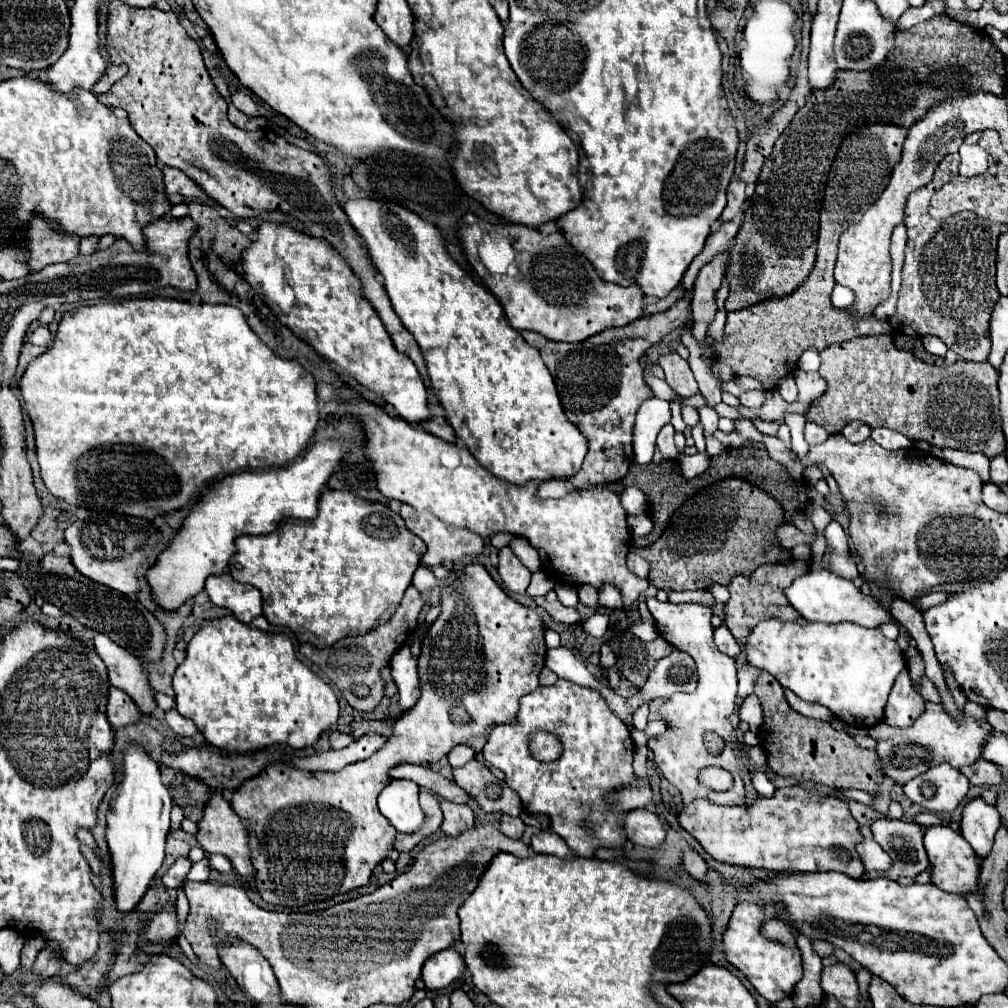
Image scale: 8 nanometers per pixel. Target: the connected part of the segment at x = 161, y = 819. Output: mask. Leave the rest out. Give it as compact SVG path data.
M128 745L124 749L124 779L118 787L118 795L110 803L106 813L106 841L112 861L112 881L114 899L120 913L132 911L156 877L156 871L164 861L164 845L170 829L170 809L172 797L168 787L162 783L158 763L148 757L148 753L138 745Z

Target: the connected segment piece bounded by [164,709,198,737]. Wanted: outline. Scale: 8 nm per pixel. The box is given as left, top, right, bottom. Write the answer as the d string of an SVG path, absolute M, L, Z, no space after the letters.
M176 709L166 711L166 713L164 713L164 719L166 719L168 727L170 727L176 735L180 735L180 737L192 737L192 735L198 731L196 725L194 725L190 719L182 717Z

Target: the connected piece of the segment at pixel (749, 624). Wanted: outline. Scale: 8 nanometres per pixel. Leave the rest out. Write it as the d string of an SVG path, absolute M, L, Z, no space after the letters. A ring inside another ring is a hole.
M790 559L786 563L764 563L750 577L736 575L728 583L730 599L724 605L724 623L732 631L738 643L746 645L746 639L760 621L764 619L784 619L784 621L800 621L802 617L790 607L790 601L784 595L784 589L800 575L808 573L808 563L798 563L798 559Z

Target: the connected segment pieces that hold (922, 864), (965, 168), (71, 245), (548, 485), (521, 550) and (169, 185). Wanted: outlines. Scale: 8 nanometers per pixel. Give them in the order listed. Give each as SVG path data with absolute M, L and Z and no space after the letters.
M878 819L872 823L872 833L878 845L892 857L892 867L884 873L872 871L868 873L868 879L874 877L888 877L896 881L896 877L916 877L922 873L930 861L922 845L926 827L904 821L904 819Z
M962 145L960 157L962 157L960 175L972 177L972 175L980 175L988 169L988 155L978 145Z
M40 217L32 219L28 229L28 247L32 253L30 271L40 271L46 265L70 261L78 255L78 237L68 237L52 231L52 225Z
M542 481L538 487L536 497L538 499L550 499L550 497L564 497L566 493L576 491L568 481Z
M514 538L510 543L510 548L532 573L541 571L539 554L526 539Z
M164 167L162 173L164 173L164 183L166 183L166 195L180 193L180 195L184 195L184 197L196 197L196 199L200 199L202 203L208 201L208 195L206 195L204 191L200 193L200 187L198 187L192 179L188 179L182 171Z

